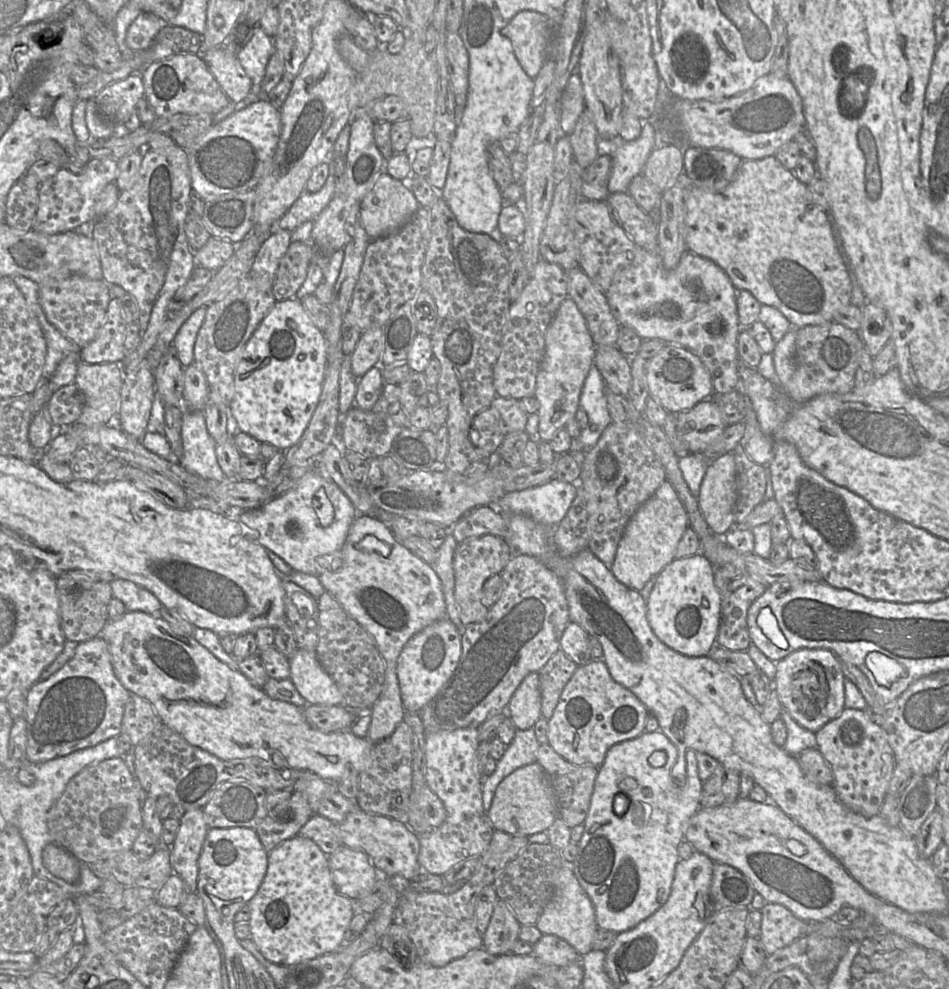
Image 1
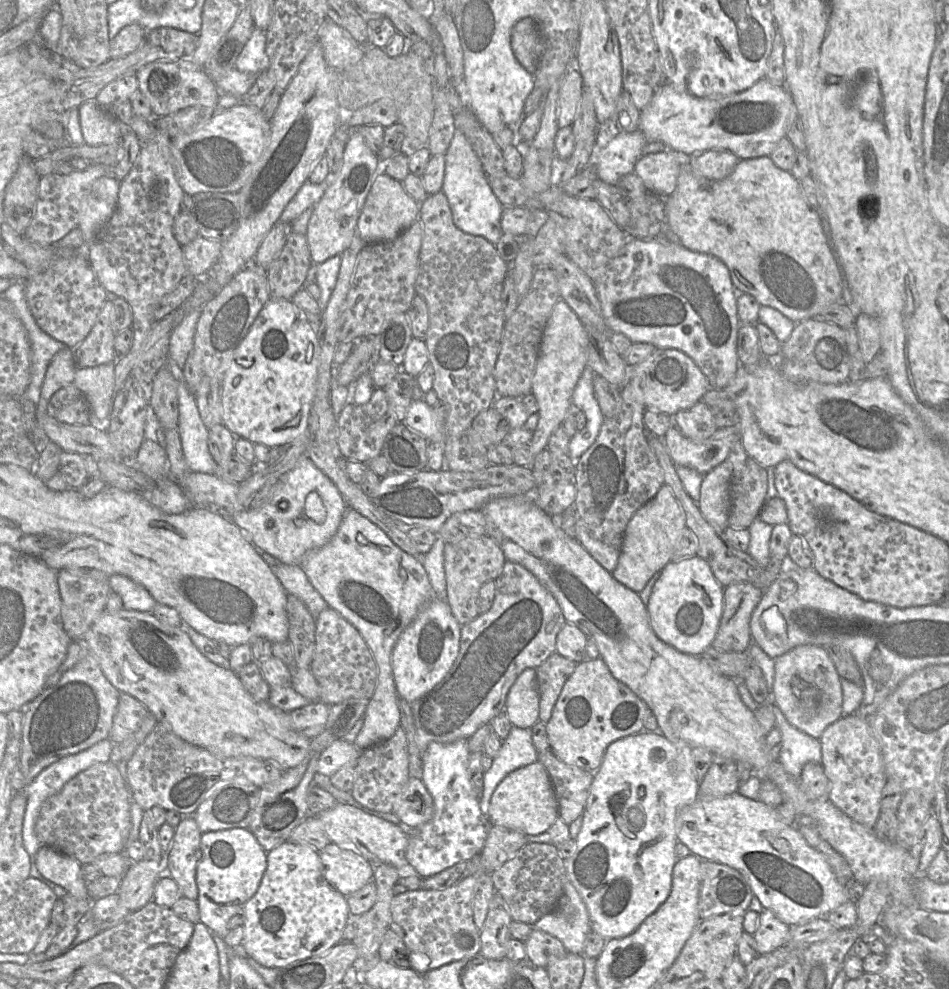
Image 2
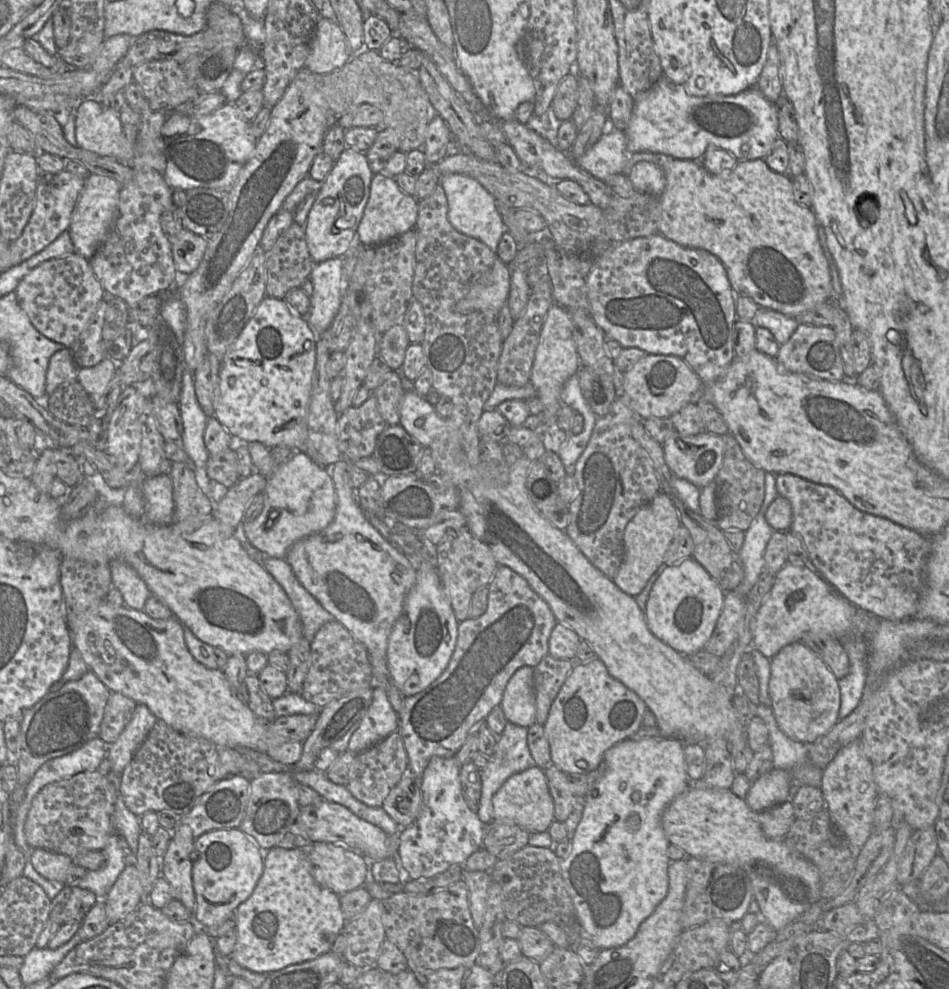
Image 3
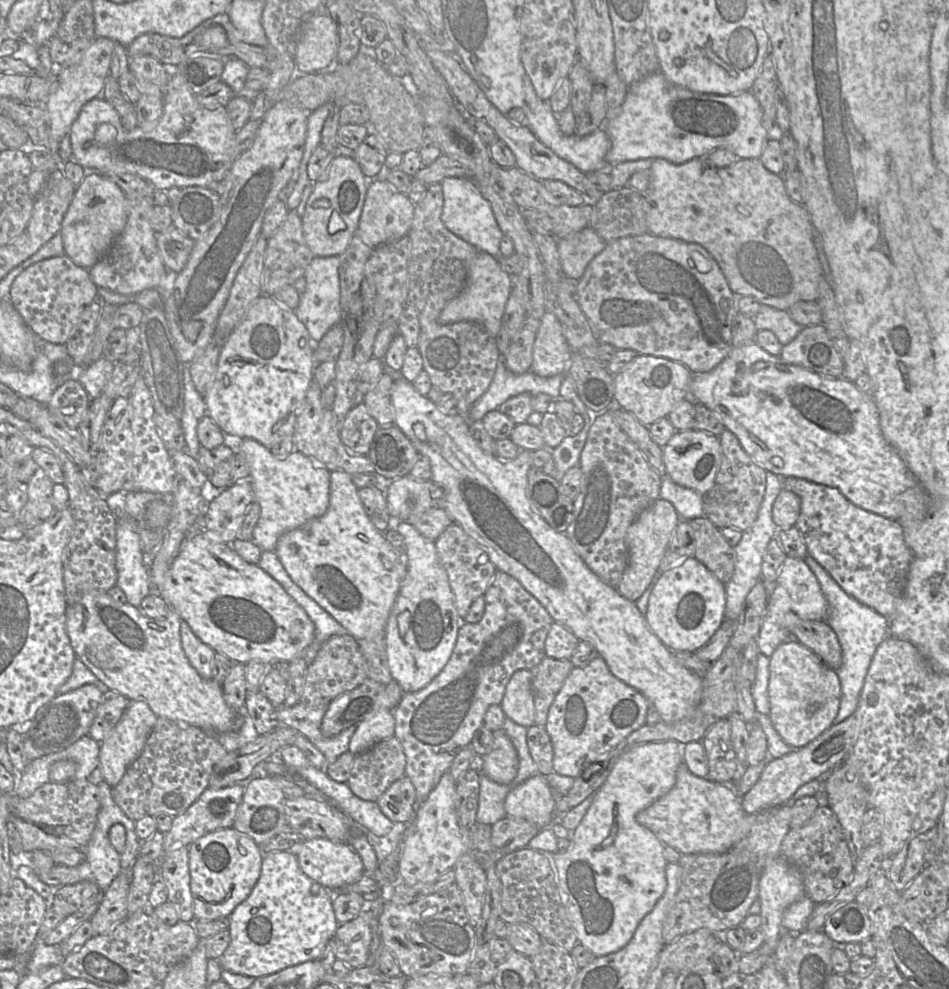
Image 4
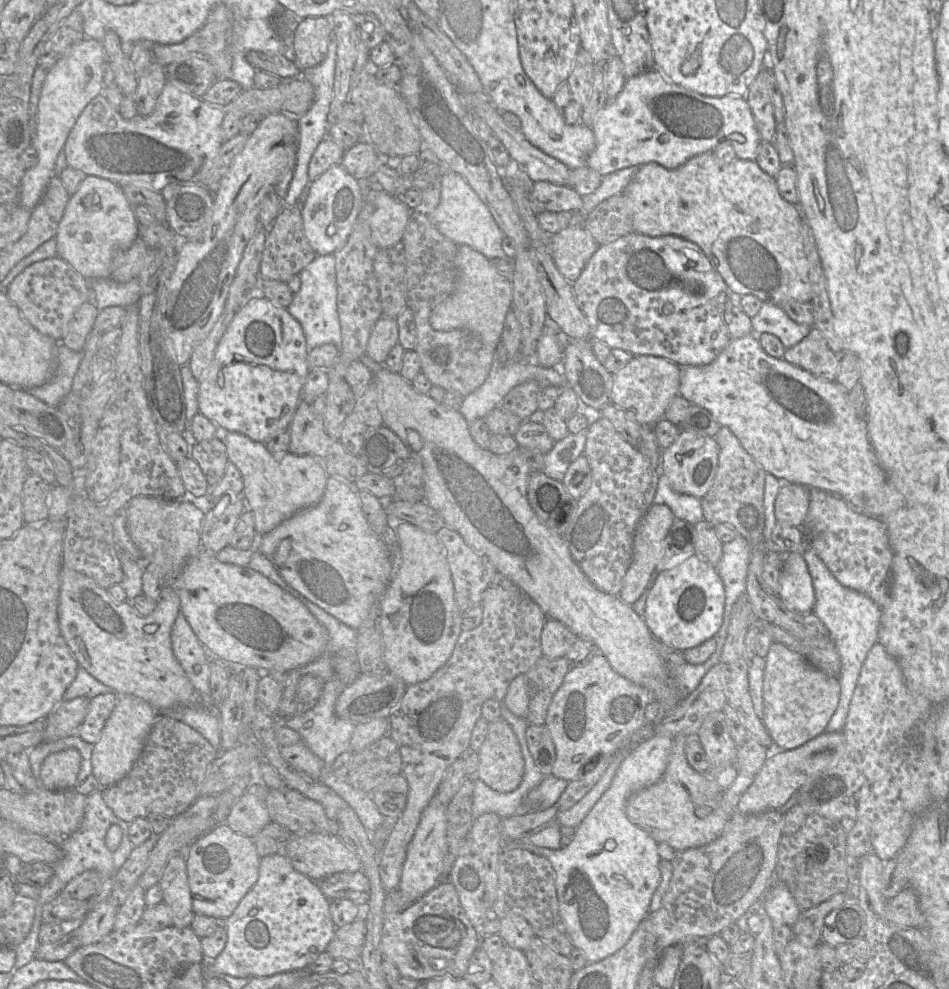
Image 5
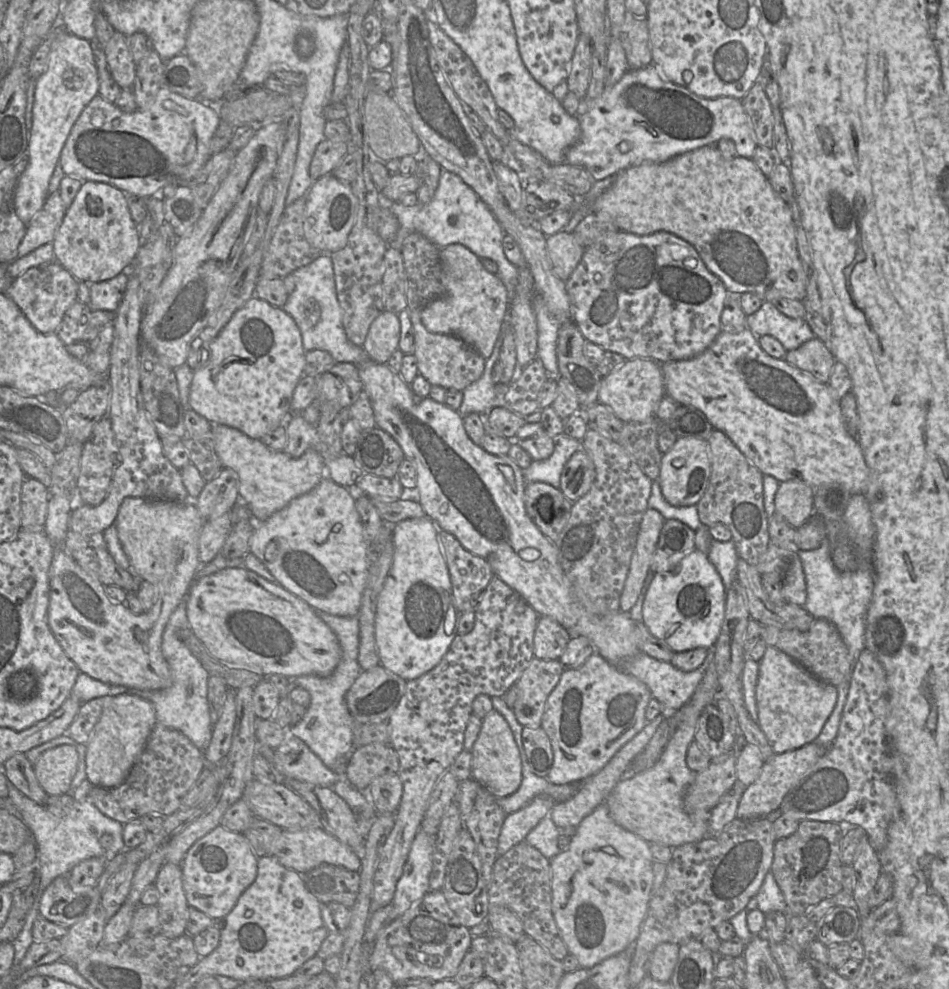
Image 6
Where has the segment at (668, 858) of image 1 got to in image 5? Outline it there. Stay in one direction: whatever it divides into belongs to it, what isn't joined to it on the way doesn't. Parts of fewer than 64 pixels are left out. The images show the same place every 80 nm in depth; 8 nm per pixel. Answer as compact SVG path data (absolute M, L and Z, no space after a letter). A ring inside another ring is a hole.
M658 735L636 745L625 756L610 787L576 828L568 847L552 850L535 846L529 843L529 840L504 843L504 849L523 848L550 861L555 871L560 916L574 947L583 951L590 964L609 957L626 945L639 924L648 915L651 899L659 886L661 858L658 853L658 843L645 830L630 822L625 807L633 793L656 783L663 776L672 746L672 737Z

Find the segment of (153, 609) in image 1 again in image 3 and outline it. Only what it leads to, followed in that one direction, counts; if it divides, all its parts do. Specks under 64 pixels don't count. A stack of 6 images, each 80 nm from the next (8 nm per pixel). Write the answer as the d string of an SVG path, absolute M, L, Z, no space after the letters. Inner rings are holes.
M113 560L110 569L112 588L121 592L124 605L130 609L142 610L152 595L142 578L130 565L121 560Z

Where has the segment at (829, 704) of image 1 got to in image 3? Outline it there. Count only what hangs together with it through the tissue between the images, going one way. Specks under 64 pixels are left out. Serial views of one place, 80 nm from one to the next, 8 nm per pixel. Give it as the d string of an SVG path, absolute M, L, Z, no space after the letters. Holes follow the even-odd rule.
M793 642L771 659L769 696L780 730L790 739L812 744L838 721L841 705L838 678L805 643Z

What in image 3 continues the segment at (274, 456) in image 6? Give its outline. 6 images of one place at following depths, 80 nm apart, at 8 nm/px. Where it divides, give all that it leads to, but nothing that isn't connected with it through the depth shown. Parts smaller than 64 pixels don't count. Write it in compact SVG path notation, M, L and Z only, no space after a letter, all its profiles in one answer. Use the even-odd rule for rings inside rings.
M248 442L248 449L256 471L266 478L266 486L262 492L264 495L264 508L261 514L255 520L248 523L243 523L242 530L250 544L261 551L265 557L285 559L288 551L297 541L324 530L333 521L336 513L337 501L332 477L326 467L321 467L320 465L312 461L312 459L304 452L295 451L287 461L283 463L276 463L270 454L270 449L262 443Z

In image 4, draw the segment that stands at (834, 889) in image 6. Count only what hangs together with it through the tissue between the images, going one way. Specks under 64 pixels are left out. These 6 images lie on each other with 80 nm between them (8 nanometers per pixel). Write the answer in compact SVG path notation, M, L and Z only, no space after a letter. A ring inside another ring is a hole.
M827 805L820 806L809 821L792 828L785 835L780 855L798 870L803 880L805 896L815 904L829 900L848 885L855 868L842 827Z

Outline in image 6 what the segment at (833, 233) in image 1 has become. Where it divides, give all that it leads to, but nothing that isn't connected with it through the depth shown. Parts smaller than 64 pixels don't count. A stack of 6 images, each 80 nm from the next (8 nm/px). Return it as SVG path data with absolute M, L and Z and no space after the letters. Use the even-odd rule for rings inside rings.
M716 144L703 146L680 154L663 163L645 162L619 172L616 174L615 181L611 187L591 204L591 212L596 213L604 221L612 222L619 231L639 236L650 235L656 232L668 232L688 242L696 249L706 267L720 278L729 295L740 295L750 292L759 296L763 301L776 297L801 301L806 295L807 274L798 251L796 224L792 206L777 195L769 182L769 178L763 174L752 158L736 156L732 159L725 159Z

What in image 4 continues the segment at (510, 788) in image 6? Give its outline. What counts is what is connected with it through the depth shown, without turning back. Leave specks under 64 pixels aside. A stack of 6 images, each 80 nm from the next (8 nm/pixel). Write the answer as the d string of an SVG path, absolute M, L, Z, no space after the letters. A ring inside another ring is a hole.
M502 729L493 732L491 751L482 757L482 774L498 784L512 783L518 772L518 755Z

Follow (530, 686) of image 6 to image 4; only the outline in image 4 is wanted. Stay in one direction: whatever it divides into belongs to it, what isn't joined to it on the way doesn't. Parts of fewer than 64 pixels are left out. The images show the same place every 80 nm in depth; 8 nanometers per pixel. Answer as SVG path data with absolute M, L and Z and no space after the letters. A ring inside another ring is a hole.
M545 656L537 666L530 670L535 706L534 723L537 726L545 727L550 706L572 668L573 665L569 659L554 659Z

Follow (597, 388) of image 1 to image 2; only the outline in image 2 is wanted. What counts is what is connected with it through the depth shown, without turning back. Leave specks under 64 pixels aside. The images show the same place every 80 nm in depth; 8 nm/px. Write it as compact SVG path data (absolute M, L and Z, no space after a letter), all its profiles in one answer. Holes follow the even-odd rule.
M585 367L571 397L574 410L581 410L586 417L588 437L599 434L604 421L598 402L593 391L593 377L595 372L590 367Z

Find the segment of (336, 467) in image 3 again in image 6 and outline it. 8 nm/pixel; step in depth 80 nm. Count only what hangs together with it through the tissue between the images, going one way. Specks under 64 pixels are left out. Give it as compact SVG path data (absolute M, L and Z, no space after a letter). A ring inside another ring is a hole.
M323 477L309 492L292 499L263 522L256 522L249 539L249 550L276 578L278 584L304 600L315 611L350 617L357 616L370 567L370 545L355 506L354 489Z

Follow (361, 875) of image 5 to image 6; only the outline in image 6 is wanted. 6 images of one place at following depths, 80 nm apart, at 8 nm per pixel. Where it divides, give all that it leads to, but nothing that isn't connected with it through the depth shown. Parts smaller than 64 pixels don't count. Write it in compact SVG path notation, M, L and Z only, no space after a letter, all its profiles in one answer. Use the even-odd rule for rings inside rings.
M321 864L306 873L298 873L320 903L338 902L351 909L360 887L360 874L332 864Z

